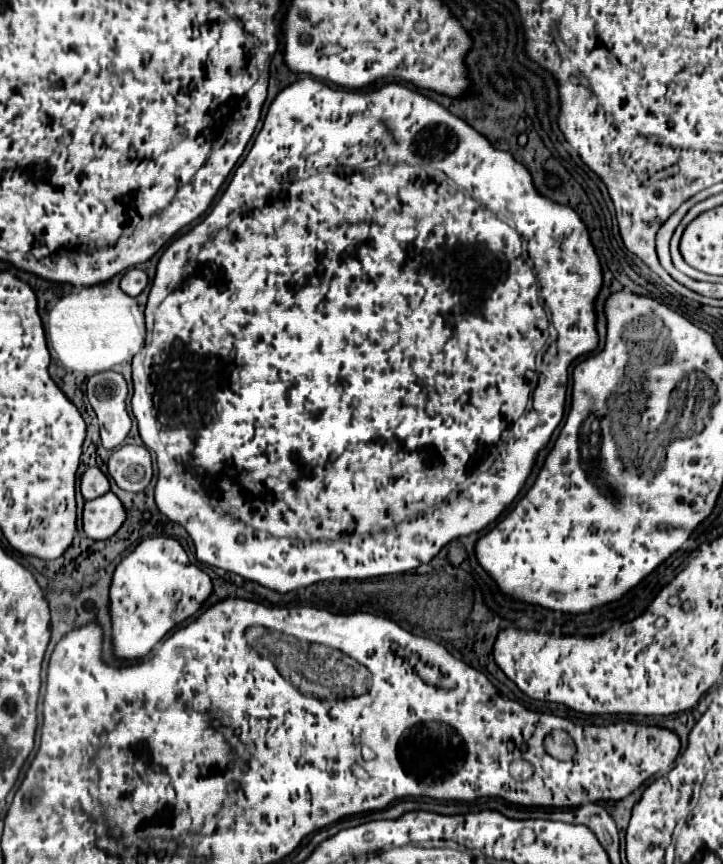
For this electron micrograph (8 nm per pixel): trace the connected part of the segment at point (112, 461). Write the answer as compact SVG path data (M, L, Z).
M121 446L109 458L109 476L127 492L141 492L153 476L151 454L145 446Z

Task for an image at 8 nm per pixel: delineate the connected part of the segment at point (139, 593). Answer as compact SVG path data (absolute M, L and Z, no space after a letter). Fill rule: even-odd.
M165 536L145 538L113 574L111 620L113 650L119 658L145 656L173 626L193 616L211 594L211 578L189 562L183 546Z

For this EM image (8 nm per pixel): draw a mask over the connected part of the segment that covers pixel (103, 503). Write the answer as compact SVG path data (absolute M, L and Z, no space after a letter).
M107 492L91 502L85 502L83 530L91 540L107 540L123 526L125 518L127 512L121 500L113 492Z

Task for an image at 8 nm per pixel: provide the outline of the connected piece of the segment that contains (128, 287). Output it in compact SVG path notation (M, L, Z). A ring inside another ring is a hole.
M129 268L121 278L121 290L129 296L137 296L147 286L147 274L141 268Z

